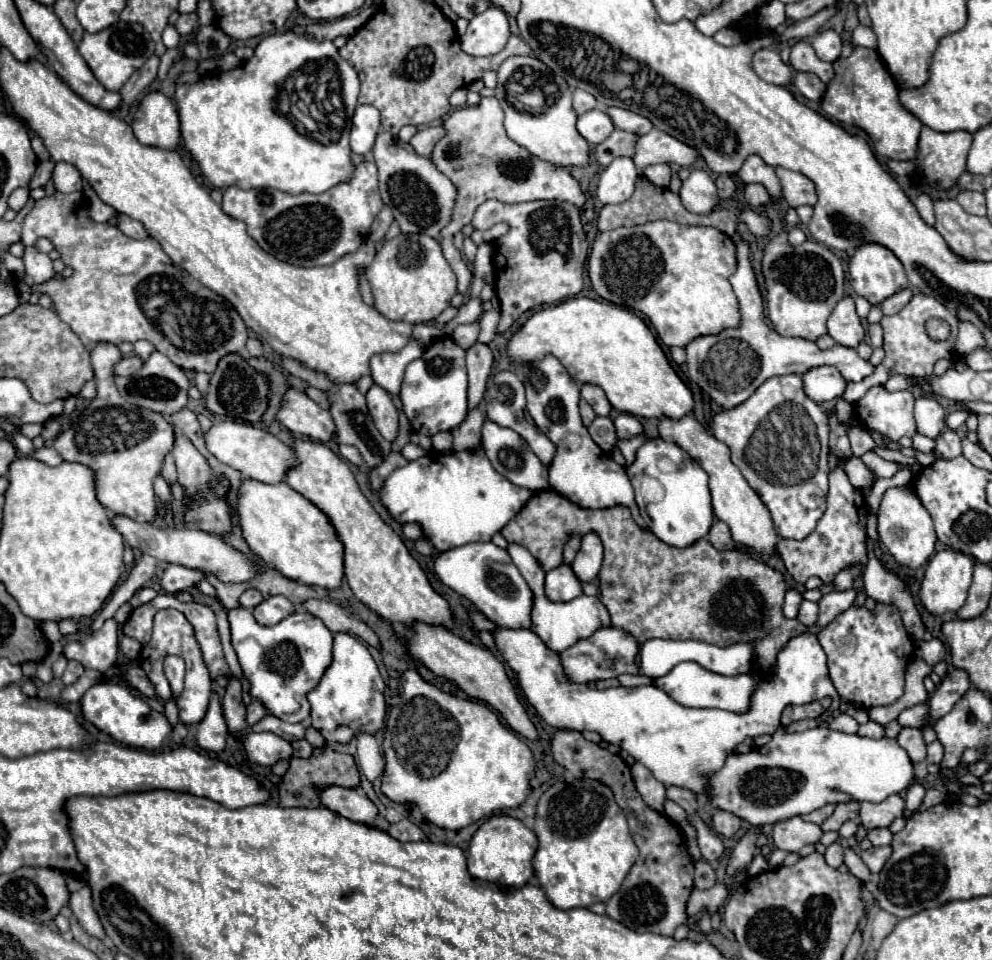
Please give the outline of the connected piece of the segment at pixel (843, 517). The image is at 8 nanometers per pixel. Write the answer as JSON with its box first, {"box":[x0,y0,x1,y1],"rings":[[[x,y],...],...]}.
{"box":[777,466,869,584],"rings":[[[837,466],[829,474],[829,494],[827,494],[827,510],[823,518],[817,522],[817,528],[805,540],[779,540],[777,550],[785,562],[787,572],[795,578],[795,582],[805,584],[807,578],[819,576],[825,584],[831,584],[835,574],[851,564],[865,564],[865,518],[869,510],[865,506],[865,496],[859,488],[855,488],[843,470]]]}

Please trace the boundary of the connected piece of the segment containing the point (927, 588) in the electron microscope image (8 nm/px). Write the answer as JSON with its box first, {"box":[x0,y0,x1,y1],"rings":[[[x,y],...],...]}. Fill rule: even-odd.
{"box":[921,548,975,614],"rings":[[[951,548],[935,552],[935,556],[927,564],[925,578],[921,582],[921,602],[923,602],[923,606],[931,614],[957,612],[967,600],[967,590],[969,590],[971,578],[973,578],[973,566],[975,566],[973,558],[963,554],[963,552],[955,552]]]}

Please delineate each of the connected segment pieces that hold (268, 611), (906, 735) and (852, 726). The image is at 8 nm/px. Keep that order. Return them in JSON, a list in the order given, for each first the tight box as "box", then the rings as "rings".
[{"box":[253,596,295,626],"rings":[[[271,596],[253,610],[255,620],[263,626],[273,626],[291,614],[295,614],[295,606],[285,596]]]},{"box":[897,728,925,764],"rings":[[[903,728],[901,734],[897,736],[897,742],[909,754],[913,764],[925,760],[925,742],[919,728]]]},{"box":[829,714,859,734],"rings":[[[839,714],[831,724],[829,724],[831,730],[841,730],[841,732],[849,732],[849,734],[855,734],[859,724],[857,720],[853,720],[849,714]]]}]

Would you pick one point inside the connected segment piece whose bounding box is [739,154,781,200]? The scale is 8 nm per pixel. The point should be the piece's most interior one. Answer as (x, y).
(755, 171)

